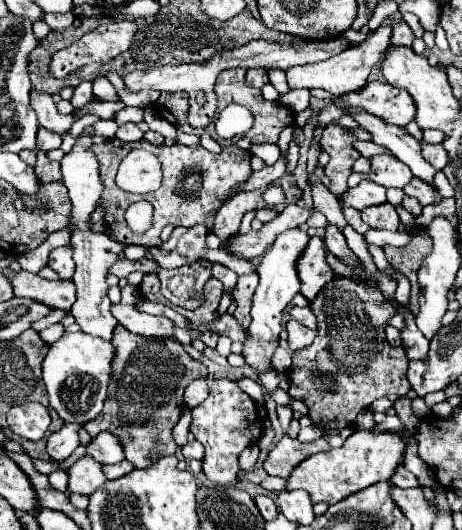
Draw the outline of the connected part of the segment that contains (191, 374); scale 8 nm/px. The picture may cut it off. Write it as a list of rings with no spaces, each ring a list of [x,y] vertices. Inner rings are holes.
[[[117,324],[113,332],[117,354],[113,358],[113,372],[105,408],[97,420],[83,428],[95,438],[99,432],[111,432],[119,438],[125,458],[135,468],[149,468],[153,460],[175,454],[171,430],[183,412],[183,390],[193,380],[207,376],[207,368],[193,360],[175,338],[143,338],[131,334],[125,326]]]

